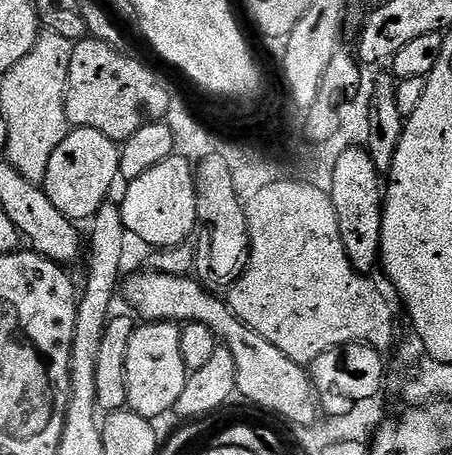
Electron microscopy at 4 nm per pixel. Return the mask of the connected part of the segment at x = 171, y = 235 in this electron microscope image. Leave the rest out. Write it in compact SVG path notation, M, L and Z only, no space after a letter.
M176 154L165 158L165 162L153 166L153 170L141 174L141 178L130 181L126 187L127 193L124 194L123 200L121 199L124 226L132 237L136 236L141 243L148 244L148 249L175 248L178 244L188 243L192 239L191 235L192 237L196 235L195 224L198 225L200 219L197 208L197 190L195 189L195 168L186 155Z

